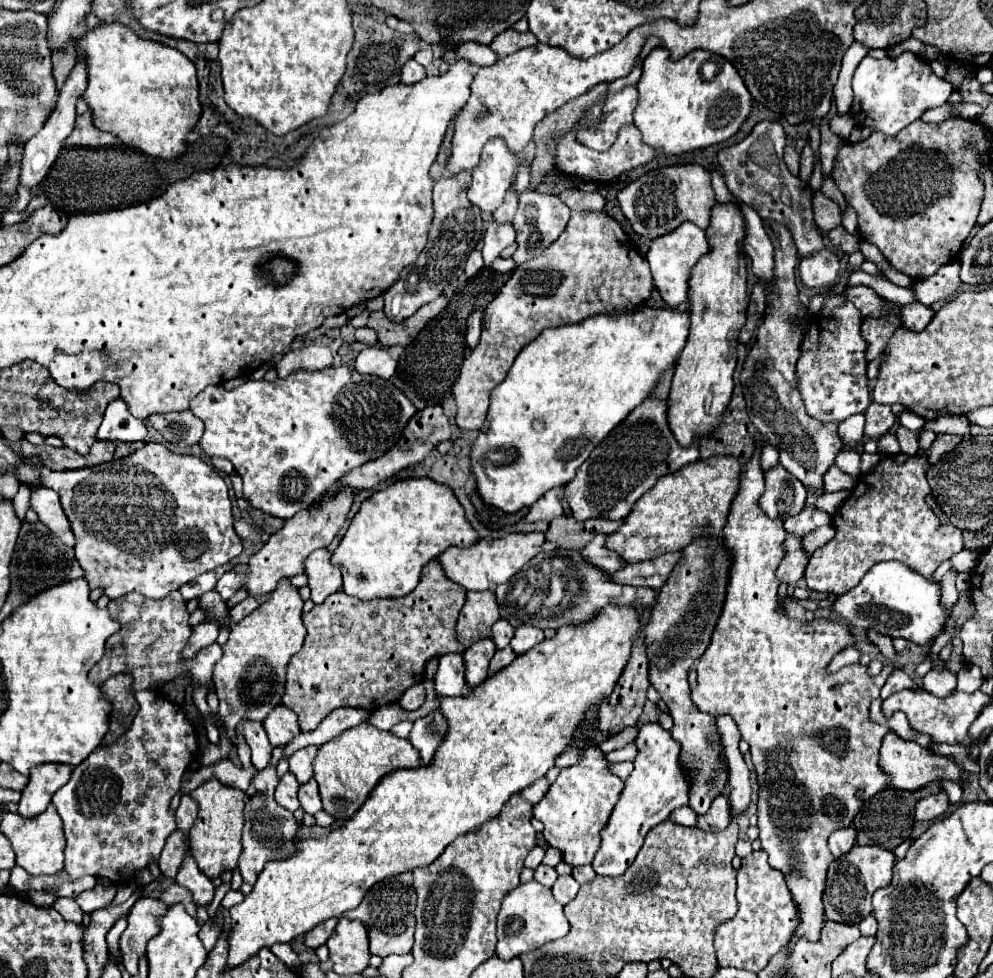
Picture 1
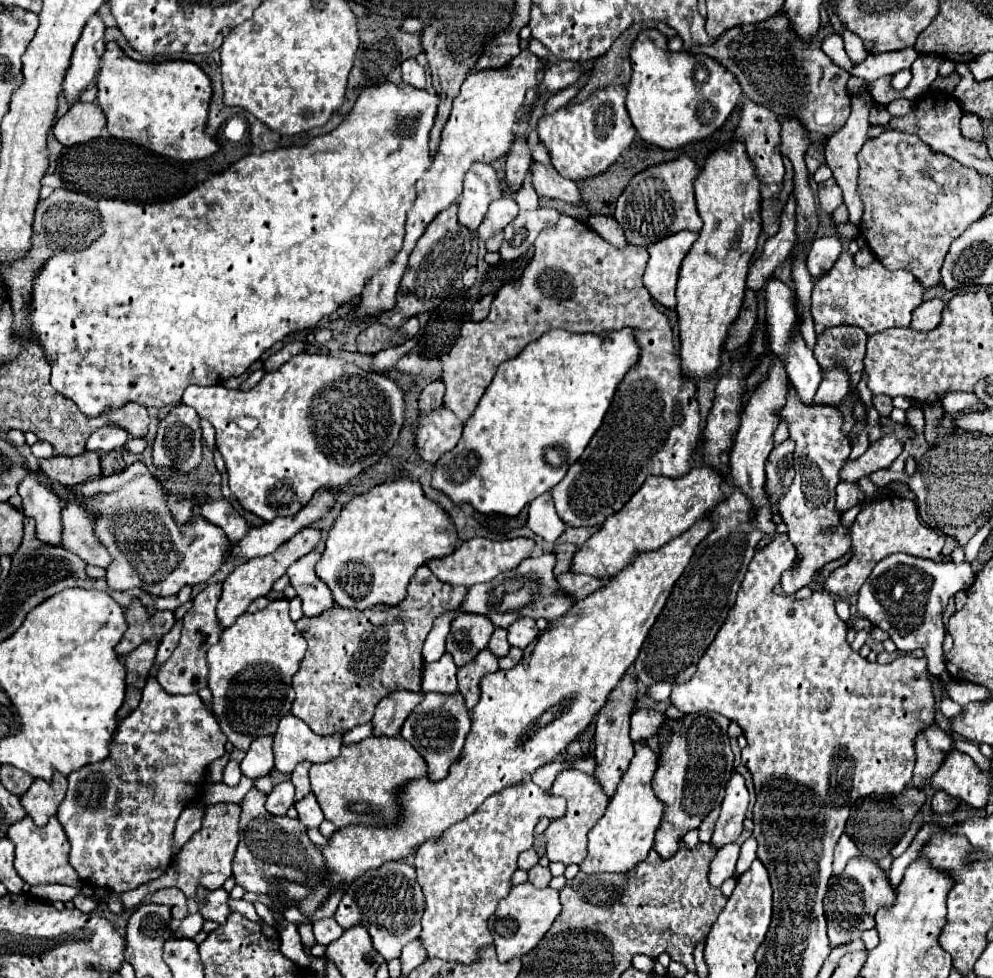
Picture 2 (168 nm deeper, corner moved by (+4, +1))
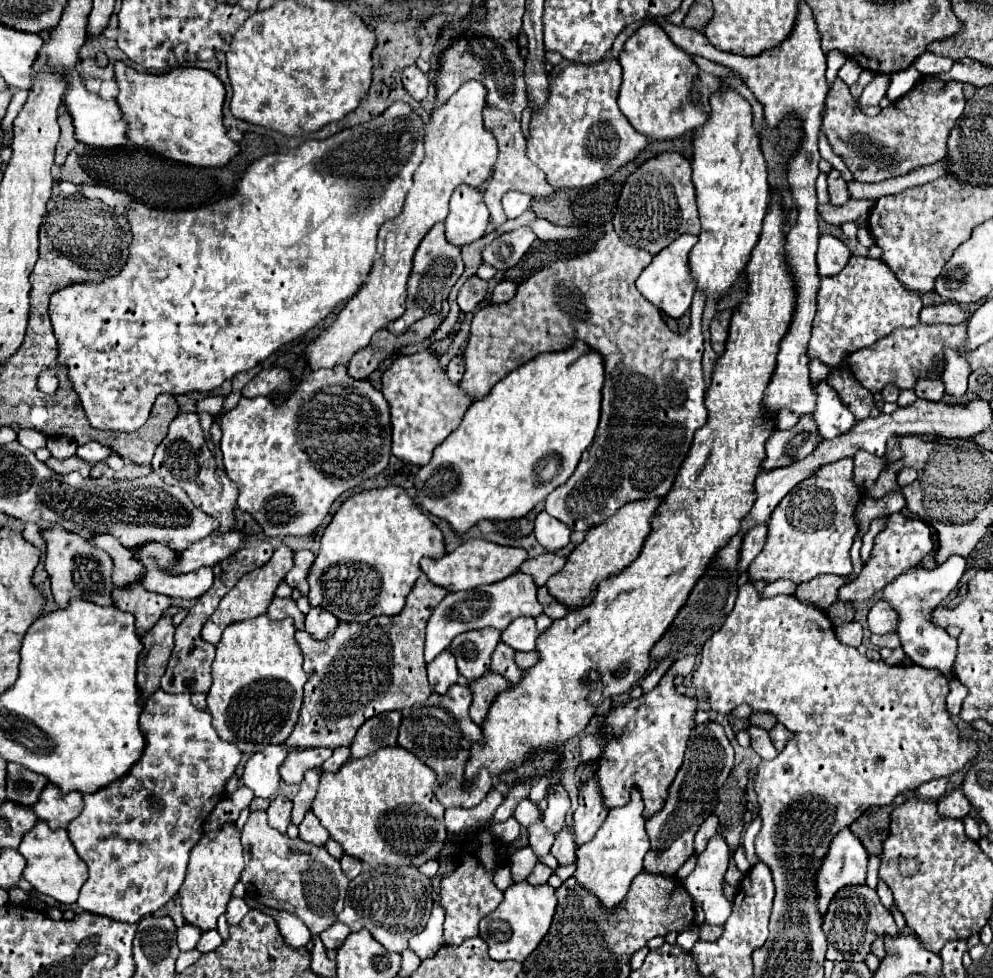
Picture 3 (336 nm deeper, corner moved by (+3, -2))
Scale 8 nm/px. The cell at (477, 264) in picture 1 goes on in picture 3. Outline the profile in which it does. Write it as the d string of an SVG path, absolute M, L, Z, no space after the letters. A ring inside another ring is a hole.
M472 276L460 288L458 306L462 314L468 314L468 312L474 312L486 298L488 298L488 282L480 280L478 276Z

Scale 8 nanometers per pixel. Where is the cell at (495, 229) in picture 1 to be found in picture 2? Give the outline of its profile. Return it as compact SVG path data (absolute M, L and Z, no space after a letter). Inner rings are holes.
M501 197L497 201L493 201L489 205L489 213L485 215L485 221L481 223L481 227L477 229L479 237L483 241L487 241L489 237L493 237L495 233L503 231L507 227L509 221L513 221L513 217L517 215L519 207L517 203L513 201L513 197Z

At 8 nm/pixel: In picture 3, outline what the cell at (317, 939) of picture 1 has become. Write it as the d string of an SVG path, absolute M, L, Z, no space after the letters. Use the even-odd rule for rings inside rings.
M334 922L330 928L326 928L320 934L320 938L328 950L338 950L344 944L344 940L348 938L348 934L350 934L350 928L346 928L346 924Z

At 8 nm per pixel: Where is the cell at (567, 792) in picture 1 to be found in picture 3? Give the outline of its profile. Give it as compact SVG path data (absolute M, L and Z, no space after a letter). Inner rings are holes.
M564 828L556 834L556 842L552 846L552 856L560 862L560 864L574 864L574 850L576 850L576 844L574 844L574 838L572 838L572 832L570 828Z

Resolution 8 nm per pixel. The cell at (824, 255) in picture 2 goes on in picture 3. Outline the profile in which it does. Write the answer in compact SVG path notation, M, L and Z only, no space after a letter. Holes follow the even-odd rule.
M824 234L820 236L820 244L818 244L818 254L816 254L816 264L818 264L818 274L820 276L836 276L850 258L850 250L848 246L838 240L836 236Z

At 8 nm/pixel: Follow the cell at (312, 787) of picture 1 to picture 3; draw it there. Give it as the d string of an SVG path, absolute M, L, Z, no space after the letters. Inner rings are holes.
M306 812L304 820L300 822L300 838L306 840L308 844L314 844L314 846L326 846L326 842L328 842L330 836L322 828L322 824L314 816L314 812Z

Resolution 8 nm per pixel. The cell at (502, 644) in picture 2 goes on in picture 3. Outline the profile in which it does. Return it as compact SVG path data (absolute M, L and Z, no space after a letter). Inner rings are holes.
M500 642L498 648L494 650L490 670L492 672L498 672L500 676L504 676L512 686L514 684L520 684L522 674L524 674L524 670L518 668L516 662L514 662L514 650L510 646L506 646L504 642Z

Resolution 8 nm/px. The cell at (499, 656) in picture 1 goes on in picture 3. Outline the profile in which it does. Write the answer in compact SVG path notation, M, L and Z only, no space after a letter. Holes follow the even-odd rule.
M534 650L534 652L518 652L518 654L516 654L516 664L522 666L524 670L532 668L538 660L540 660L540 656L538 656L536 650Z

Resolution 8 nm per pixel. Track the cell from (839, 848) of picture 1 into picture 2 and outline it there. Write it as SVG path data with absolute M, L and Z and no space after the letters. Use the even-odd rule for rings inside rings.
M843 833L843 835L839 837L839 841L837 841L837 845L835 845L833 873L839 875L839 873L845 869L847 861L853 859L853 857L859 857L859 849L857 849L857 845L855 845L855 843L853 843L853 841Z

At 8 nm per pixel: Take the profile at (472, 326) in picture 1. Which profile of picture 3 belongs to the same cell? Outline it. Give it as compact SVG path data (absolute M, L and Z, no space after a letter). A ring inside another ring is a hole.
M504 280L504 282L500 282L500 284L494 288L492 302L494 302L494 304L500 304L500 302L506 302L506 300L512 300L512 298L514 298L514 292L516 292L516 284L510 282L510 280Z

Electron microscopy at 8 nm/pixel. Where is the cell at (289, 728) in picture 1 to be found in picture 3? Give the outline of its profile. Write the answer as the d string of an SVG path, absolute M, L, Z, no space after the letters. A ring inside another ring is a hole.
M310 748L310 750L292 750L280 766L280 776L286 784L300 784L306 770L320 768L326 758L332 756L330 748Z

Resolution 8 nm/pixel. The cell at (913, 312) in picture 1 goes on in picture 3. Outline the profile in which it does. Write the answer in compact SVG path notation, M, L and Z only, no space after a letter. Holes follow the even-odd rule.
M954 302L928 306L928 308L922 308L920 312L920 322L924 324L962 324L968 318L970 318L970 312Z

